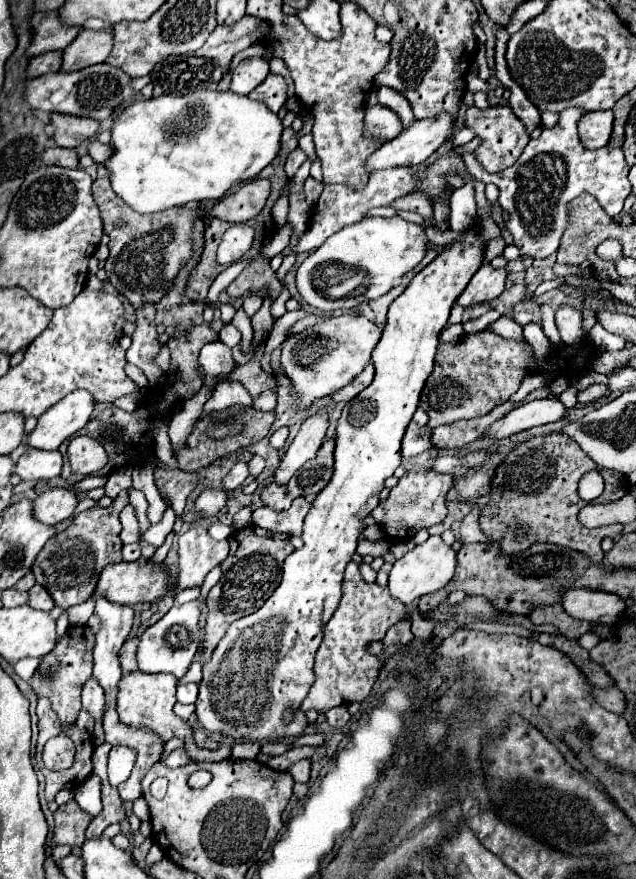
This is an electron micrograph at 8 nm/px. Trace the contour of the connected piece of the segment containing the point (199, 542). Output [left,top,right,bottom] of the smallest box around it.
[176,524,228,590]

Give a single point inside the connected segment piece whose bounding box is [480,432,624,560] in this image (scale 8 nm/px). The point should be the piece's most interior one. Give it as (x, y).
(536, 490)

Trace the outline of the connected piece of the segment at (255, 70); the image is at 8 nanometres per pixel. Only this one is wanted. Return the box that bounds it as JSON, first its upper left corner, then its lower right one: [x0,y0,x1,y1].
[230,58,270,94]

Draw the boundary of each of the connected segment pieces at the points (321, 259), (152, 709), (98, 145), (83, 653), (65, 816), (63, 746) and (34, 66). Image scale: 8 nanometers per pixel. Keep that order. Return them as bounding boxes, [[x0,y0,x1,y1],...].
[[296,216,428,310],[118,672,230,762],[88,142,112,164],[30,626,94,726],[54,800,92,846],[42,736,74,770],[26,50,62,78]]

